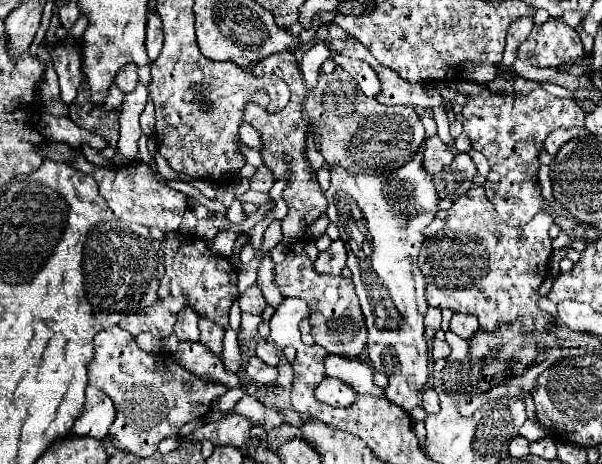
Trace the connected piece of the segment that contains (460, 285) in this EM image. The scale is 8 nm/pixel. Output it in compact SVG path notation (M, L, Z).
M472 186L462 198L454 200L446 216L446 228L424 238L424 246L418 254L418 268L426 278L428 304L436 308L450 308L452 312L476 314L486 330L494 330L498 322L514 322L524 314L530 314L536 320L538 330L546 330L552 318L538 310L536 304L540 298L536 296L536 290L548 274L548 262L552 256L548 230L554 220L549 213L540 211L529 224L516 228L504 224L500 216L490 216L490 212L492 204L486 198L484 186Z

